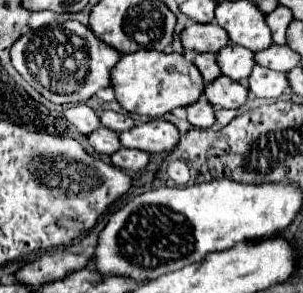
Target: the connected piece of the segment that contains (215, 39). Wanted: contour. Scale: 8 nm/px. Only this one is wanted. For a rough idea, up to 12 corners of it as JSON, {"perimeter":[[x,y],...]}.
{"perimeter":[[189,22],[181,34],[185,50],[219,52],[227,32],[211,22]]}

